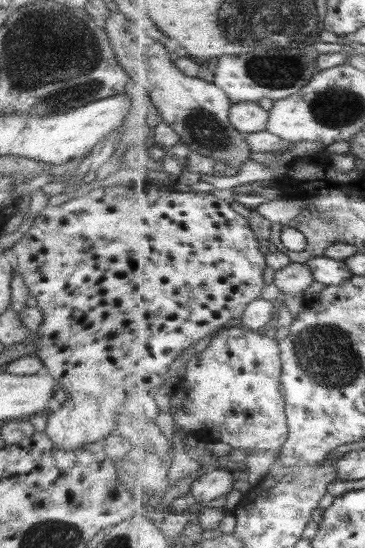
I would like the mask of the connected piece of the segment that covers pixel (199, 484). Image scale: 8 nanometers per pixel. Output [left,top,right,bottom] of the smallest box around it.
[189,469,237,502]

